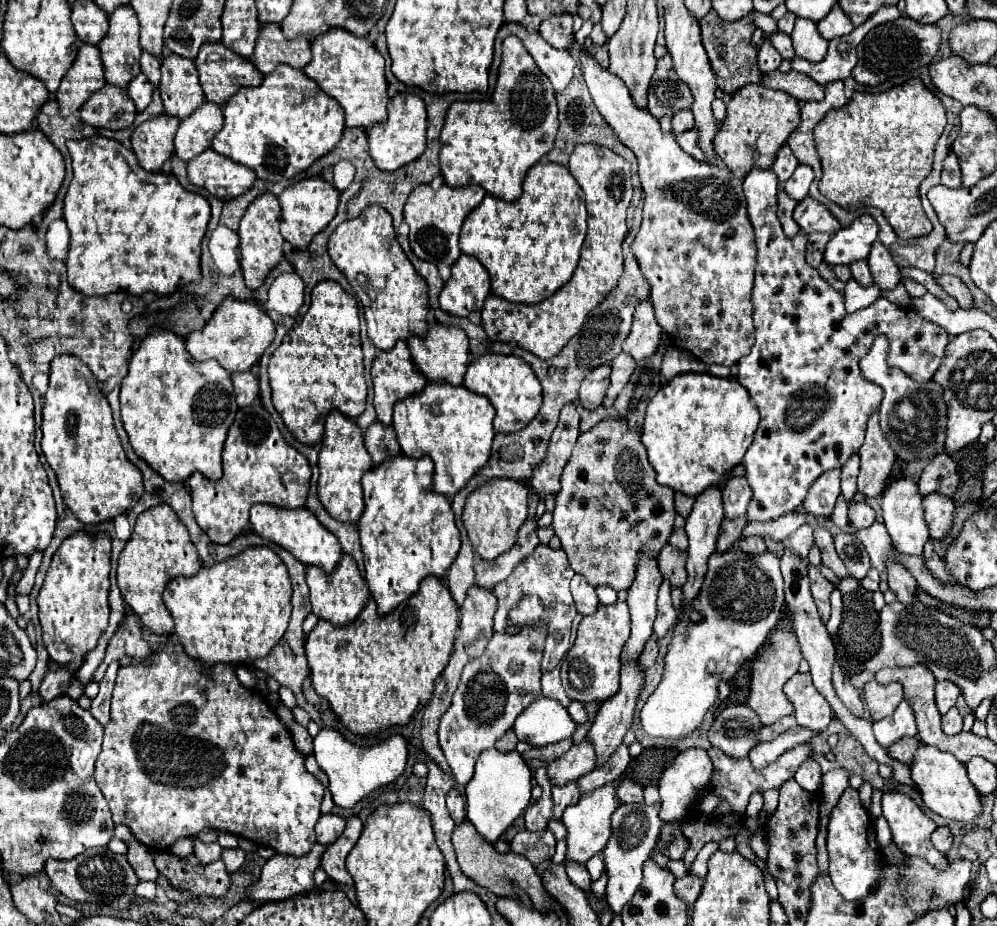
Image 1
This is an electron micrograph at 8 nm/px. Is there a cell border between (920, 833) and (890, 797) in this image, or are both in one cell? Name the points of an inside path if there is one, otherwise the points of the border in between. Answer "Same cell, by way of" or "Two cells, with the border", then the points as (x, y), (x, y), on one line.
Same cell, by way of (898, 816)

